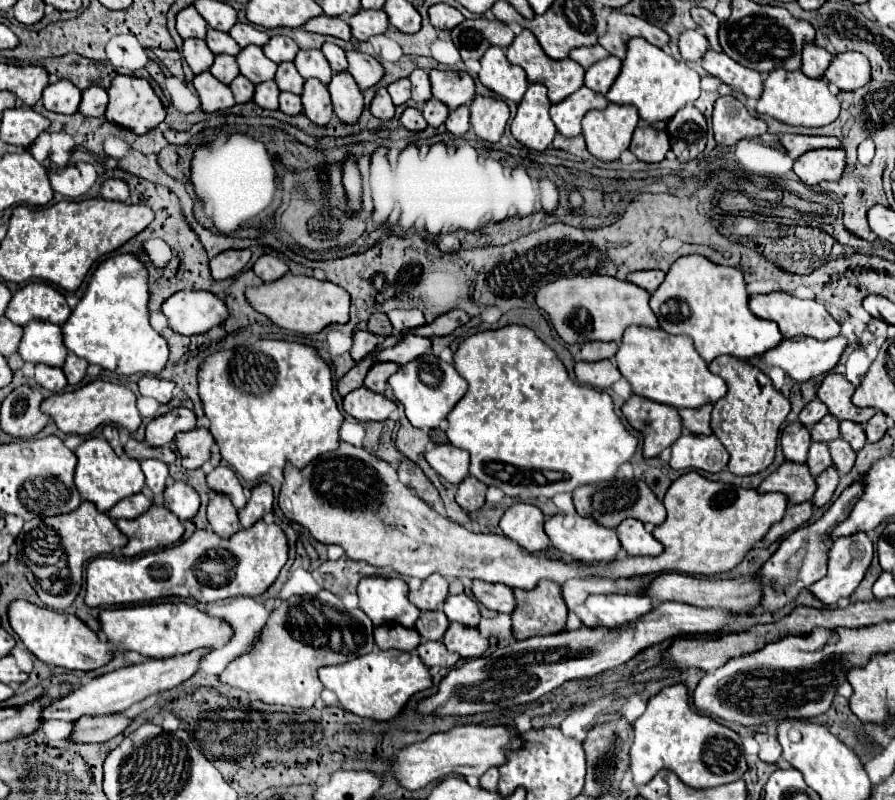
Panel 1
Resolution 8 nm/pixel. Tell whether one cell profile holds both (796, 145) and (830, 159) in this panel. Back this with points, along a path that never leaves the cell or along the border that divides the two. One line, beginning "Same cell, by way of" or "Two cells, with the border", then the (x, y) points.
Two cells, with the border (795, 161), (798, 158), (800, 158), (800, 156), (803, 156), (806, 152), (809, 152), (810, 150), (814, 151), (822, 148), (844, 149)

